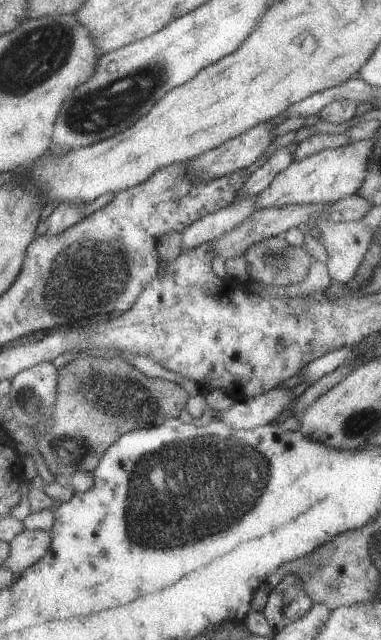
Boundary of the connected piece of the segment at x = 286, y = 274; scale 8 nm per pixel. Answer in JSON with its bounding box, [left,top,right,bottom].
[243,236,314,286]

